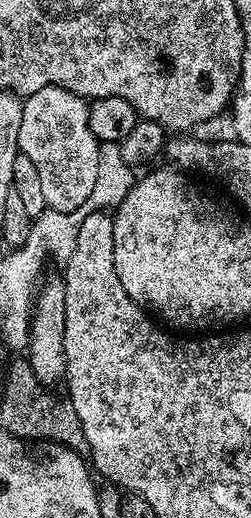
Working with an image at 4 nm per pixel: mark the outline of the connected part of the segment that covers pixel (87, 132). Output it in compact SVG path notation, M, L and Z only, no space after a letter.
M44 86L44 90L36 90L36 94L25 97L22 105L18 150L21 155L31 160L32 166L36 166L44 190L44 202L47 208L57 212L78 212L82 210L82 207L85 209L89 205L90 195L96 186L100 142L88 126L89 113L87 97L77 96L56 86Z

